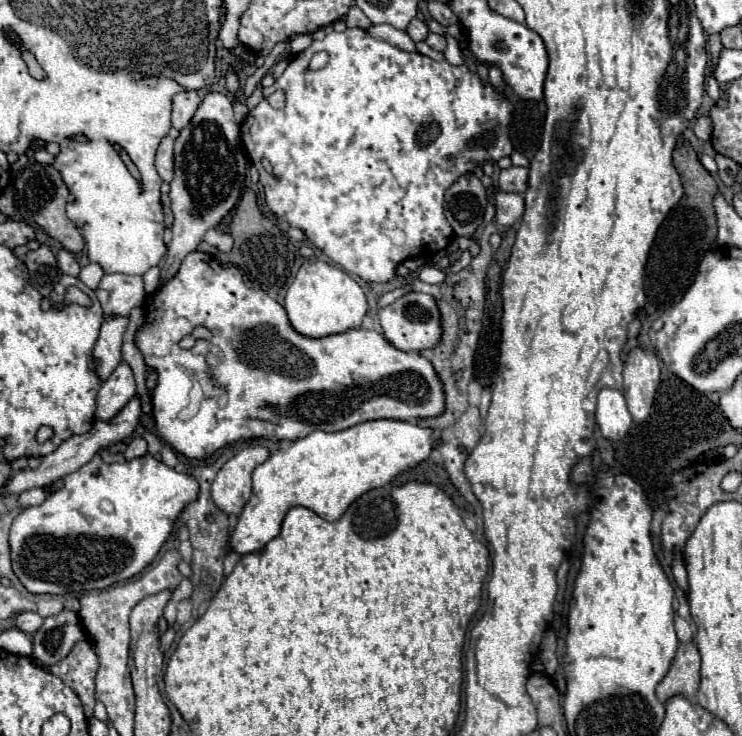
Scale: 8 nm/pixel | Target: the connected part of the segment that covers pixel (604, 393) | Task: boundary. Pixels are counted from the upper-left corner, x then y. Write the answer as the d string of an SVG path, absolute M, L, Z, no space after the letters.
M602 388L598 394L598 406L596 406L596 422L600 426L600 432L608 440L620 440L626 436L632 416L626 406L626 398L620 390Z

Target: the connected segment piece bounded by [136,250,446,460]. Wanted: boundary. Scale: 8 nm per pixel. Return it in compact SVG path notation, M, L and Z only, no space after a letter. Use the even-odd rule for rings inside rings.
M198 250L184 258L178 274L170 282L146 298L144 310L146 322L138 330L136 346L144 354L146 364L158 372L158 386L152 394L156 430L175 452L192 460L206 460L218 448L240 438L298 440L312 430L340 432L366 420L410 422L414 418L442 416L446 410L444 384L430 360L418 352L402 352L394 348L384 334L364 328L320 340L306 338L290 326L284 306L266 292L250 290L244 284L242 272L236 266L226 268L218 264L214 256ZM196 326L206 326L212 332L212 346L210 340L198 340L194 348L182 350L178 346L180 338L190 334Z

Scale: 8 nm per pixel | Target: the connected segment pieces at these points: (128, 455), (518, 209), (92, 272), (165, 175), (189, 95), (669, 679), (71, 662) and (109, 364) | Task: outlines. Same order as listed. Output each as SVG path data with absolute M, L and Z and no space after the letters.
M132 438L132 442L128 444L126 452L124 452L124 458L126 460L134 460L134 458L140 458L148 452L148 446L144 442L144 438Z
M496 194L496 222L504 228L514 226L524 214L524 198L520 194Z
M90 262L88 266L84 266L82 268L82 272L80 272L80 280L90 288L90 290L96 290L98 288L98 284L100 284L100 278L104 276L104 270L102 270L102 266L100 264L94 264L94 262Z
M166 136L160 142L158 152L156 152L156 170L164 182L170 182L172 174L174 174L174 152L172 152L172 148L174 148L174 140L170 136Z
M178 92L172 98L172 126L182 130L194 116L200 104L200 96L196 92Z
M694 642L678 646L672 666L664 680L656 686L656 696L666 702L670 696L682 694L688 700L696 698L700 686L700 654Z
M82 640L72 648L68 658L64 658L62 662L58 662L54 666L44 666L44 664L40 664L40 666L50 670L66 686L70 686L78 694L78 698L80 698L80 702L84 706L84 714L88 718L92 718L94 704L96 704L94 676L98 672L98 654L94 652L92 642Z
M116 316L110 322L104 322L100 328L100 336L94 346L94 362L96 362L96 376L102 382L122 362L120 346L122 346L122 336L126 332L126 326L128 326L128 318Z

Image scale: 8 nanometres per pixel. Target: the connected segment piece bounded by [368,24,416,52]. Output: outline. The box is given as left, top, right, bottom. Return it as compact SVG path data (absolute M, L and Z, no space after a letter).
M390 24L370 26L370 28L368 28L368 34L370 34L370 36L374 36L374 38L378 38L378 40L390 42L390 44L394 44L394 46L402 48L402 50L408 50L408 52L414 52L414 50L416 50L416 48L414 48L412 38L410 38L406 32L402 32L402 30L394 28L394 26L390 26Z

